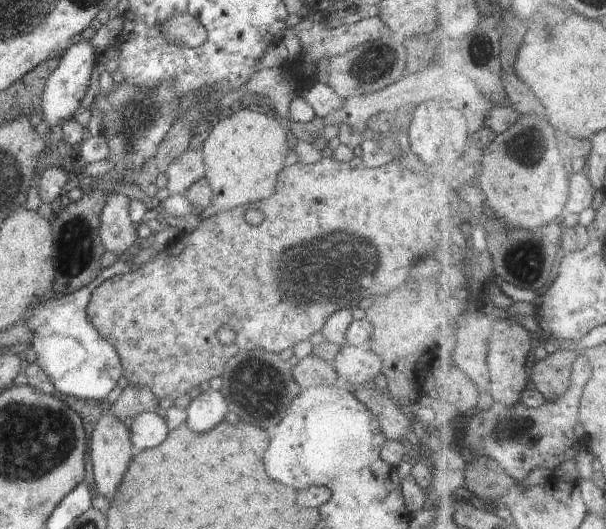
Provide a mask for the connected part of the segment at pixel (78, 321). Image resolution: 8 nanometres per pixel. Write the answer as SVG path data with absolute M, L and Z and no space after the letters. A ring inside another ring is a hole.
M118 261L112 265L112 267L103 268L98 277L94 279L89 285L78 289L70 294L63 294L62 297L53 295L44 301L40 301L34 308L32 317L29 317L24 321L26 329L33 331L31 347L36 352L36 364L46 373L48 379L56 390L58 390L64 397L70 395L70 397L78 397L78 399L106 399L108 393L110 393L115 387L117 387L118 380L122 377L122 367L120 359L114 350L114 347L110 345L106 339L103 339L98 331L90 324L88 317L86 317L86 307L88 301L92 297L92 291L107 281L112 279L116 275L125 275L130 271L136 271L140 269L138 265L128 265L128 262Z

